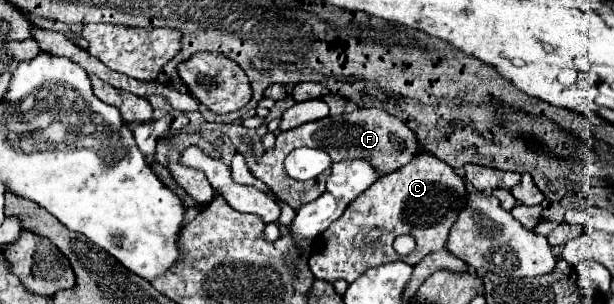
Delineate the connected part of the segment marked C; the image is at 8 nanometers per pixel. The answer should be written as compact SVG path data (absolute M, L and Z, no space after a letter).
M427 152L417 154L407 166L381 176L345 208L345 214L313 242L309 268L315 278L327 282L339 278L355 282L365 270L401 258L393 250L393 240L399 234L415 236L419 248L401 258L415 266L427 254L445 248L449 230L457 222L457 214L465 208L467 198L469 192L463 178L447 162Z

